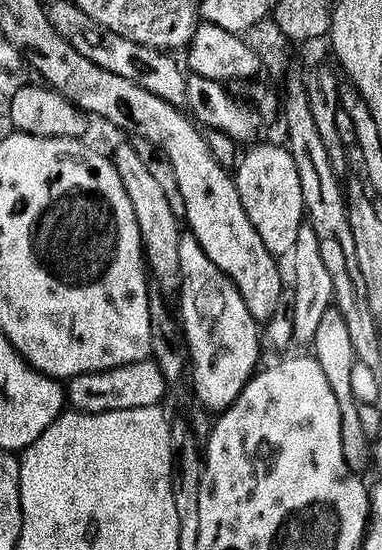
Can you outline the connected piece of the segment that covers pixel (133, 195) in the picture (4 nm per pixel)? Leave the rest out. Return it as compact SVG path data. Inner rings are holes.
M135 145L118 147L113 154L110 154L110 161L116 166L122 184L125 185L126 195L129 196L130 204L134 208L134 216L138 220L138 232L144 245L147 269L155 285L157 282L166 293L175 295L180 288L178 244L182 233L181 219L174 216L174 211L170 209L161 186L155 182L153 174L146 169L146 164L142 164L142 159L138 157Z

